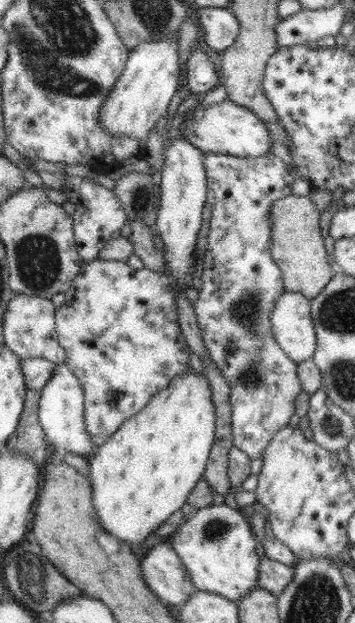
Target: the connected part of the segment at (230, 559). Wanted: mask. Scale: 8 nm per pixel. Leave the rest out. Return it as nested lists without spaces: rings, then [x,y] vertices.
[[[231,501],[223,505],[211,504],[208,507],[197,508],[196,513],[184,518],[183,523],[173,534],[171,545],[174,552],[181,558],[197,590],[215,593],[237,603],[257,586],[260,560],[257,545],[251,533],[250,521]]]

